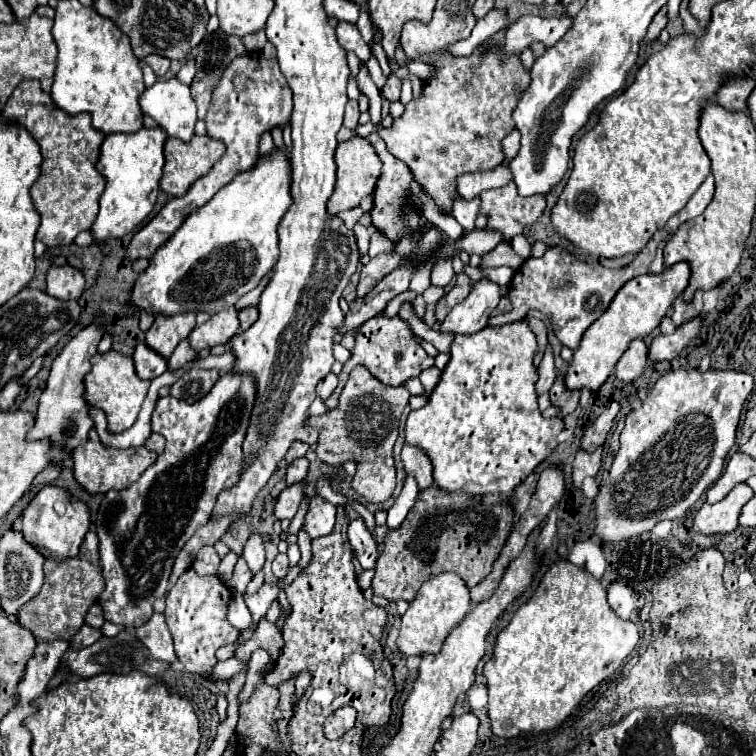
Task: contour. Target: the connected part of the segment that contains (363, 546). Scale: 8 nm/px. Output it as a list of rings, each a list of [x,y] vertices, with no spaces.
[[[360,517],[350,523],[348,539],[350,539],[350,545],[352,545],[354,555],[360,561],[360,565],[364,569],[374,569],[376,559],[378,559],[378,545]]]

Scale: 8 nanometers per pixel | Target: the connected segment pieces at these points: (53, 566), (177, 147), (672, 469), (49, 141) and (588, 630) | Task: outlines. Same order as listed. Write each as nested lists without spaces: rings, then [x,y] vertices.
[[[90,527],[80,553],[72,559],[54,561],[46,559],[44,563],[44,585],[40,593],[24,603],[18,611],[18,623],[30,629],[36,639],[72,639],[72,635],[82,627],[86,611],[96,603],[100,591],[104,589],[104,579],[98,567],[98,535],[96,527]]]
[[[194,135],[188,143],[170,137],[164,151],[166,165],[160,187],[168,195],[182,197],[196,179],[204,177],[214,167],[214,163],[224,155],[226,145],[218,139],[210,139],[208,135]]]
[[[678,369],[662,375],[640,409],[626,415],[626,425],[620,435],[620,449],[610,467],[610,481],[600,487],[594,499],[596,527],[594,535],[604,543],[618,543],[632,535],[648,533],[662,519],[682,519],[702,493],[720,477],[724,459],[736,443],[736,427],[740,411],[754,383],[742,371],[688,371]]]
[[[22,81],[10,95],[2,113],[4,119],[24,125],[42,149],[42,173],[38,183],[30,187],[32,201],[42,215],[36,237],[48,247],[70,245],[78,233],[92,227],[98,215],[98,201],[106,187],[104,175],[96,169],[104,133],[92,127],[92,115],[70,115],[58,109],[52,97],[42,91],[40,81]]]
[[[566,559],[556,561],[538,583],[534,595],[514,613],[506,629],[496,637],[494,653],[484,665],[488,685],[488,717],[496,737],[516,737],[524,731],[558,727],[600,681],[608,679],[634,653],[640,643],[638,627],[620,619],[606,601],[606,589],[596,577]]]

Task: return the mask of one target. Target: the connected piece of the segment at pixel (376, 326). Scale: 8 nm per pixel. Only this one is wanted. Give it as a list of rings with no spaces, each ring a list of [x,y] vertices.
[[[376,315],[376,317],[368,319],[368,323],[364,323],[354,337],[356,337],[356,347],[354,347],[354,351],[352,351],[350,361],[344,365],[342,373],[338,375],[338,377],[340,377],[338,387],[336,387],[334,393],[324,401],[326,409],[334,409],[334,407],[338,405],[340,391],[342,391],[342,387],[346,385],[348,375],[350,375],[350,371],[352,371],[356,365],[364,365],[372,375],[376,375],[378,381],[382,381],[382,383],[386,383],[386,385],[402,385],[406,379],[416,377],[422,369],[434,365],[434,357],[430,357],[424,349],[418,347],[418,343],[414,341],[414,333],[410,331],[408,323],[402,321],[400,317],[388,319],[388,317],[384,317],[384,315]]]

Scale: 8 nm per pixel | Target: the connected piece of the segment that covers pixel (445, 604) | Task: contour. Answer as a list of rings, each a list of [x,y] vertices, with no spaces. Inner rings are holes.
[[[440,573],[426,581],[416,599],[410,603],[408,611],[400,619],[400,635],[396,639],[398,649],[404,655],[422,655],[440,651],[448,633],[466,617],[470,611],[470,593],[468,585],[454,573]]]

